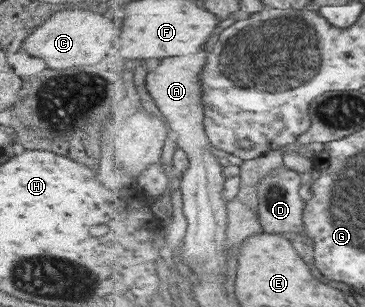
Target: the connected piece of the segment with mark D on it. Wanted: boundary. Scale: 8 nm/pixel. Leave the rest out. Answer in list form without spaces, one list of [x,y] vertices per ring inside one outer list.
[[[282,166],[271,171],[256,185],[257,210],[259,212],[260,222],[264,233],[301,233],[305,236],[304,210],[306,210],[306,201],[301,198],[301,176],[295,170],[290,170]]]

